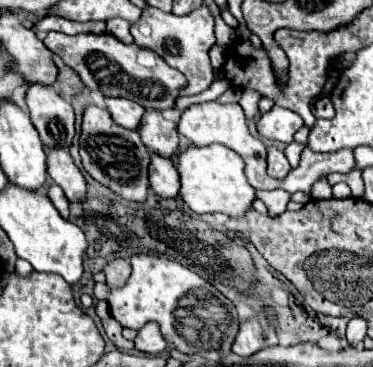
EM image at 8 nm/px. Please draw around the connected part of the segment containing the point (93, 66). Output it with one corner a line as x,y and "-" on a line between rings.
50,32
44,44
58,54
70,68
74,68
88,88
98,88
104,96
126,96
136,100
146,110
172,110
178,92
186,86
182,72
168,66
160,56
154,56
148,48
122,44
112,34
76,34
66,36

